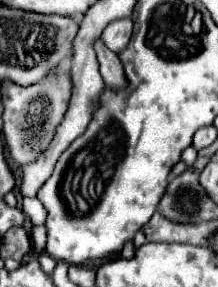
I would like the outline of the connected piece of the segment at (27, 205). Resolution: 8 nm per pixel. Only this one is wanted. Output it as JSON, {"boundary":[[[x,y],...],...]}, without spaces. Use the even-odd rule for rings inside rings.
{"boundary":[[[24,197],[24,201],[22,201],[22,211],[24,211],[24,215],[30,217],[30,221],[32,221],[34,225],[44,225],[44,219],[46,219],[46,215],[48,215],[48,211],[44,211],[44,205],[42,205],[36,197],[32,197],[32,199]]]}

